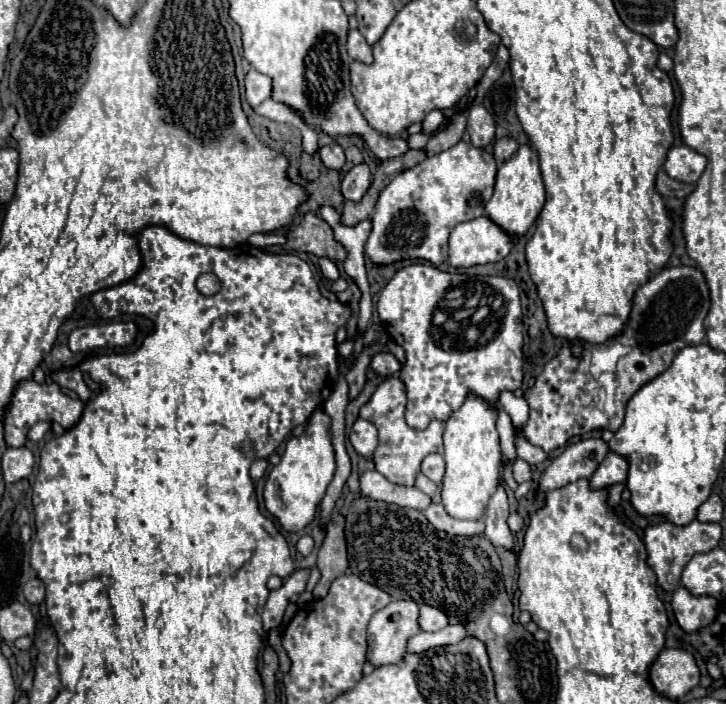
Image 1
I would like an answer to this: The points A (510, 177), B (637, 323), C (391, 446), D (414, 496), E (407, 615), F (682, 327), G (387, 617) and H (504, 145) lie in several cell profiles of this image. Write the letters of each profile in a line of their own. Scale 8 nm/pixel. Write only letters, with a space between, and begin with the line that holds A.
A
B F
C
D
E G
H

